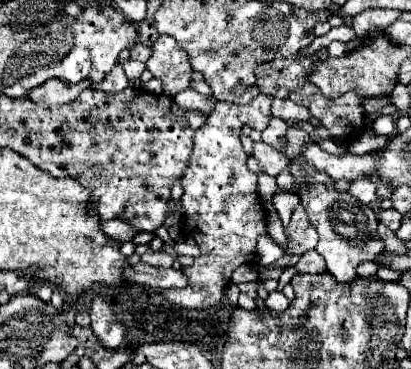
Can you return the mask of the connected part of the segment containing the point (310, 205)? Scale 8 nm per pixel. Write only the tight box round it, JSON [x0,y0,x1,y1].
[289,163,383,285]

